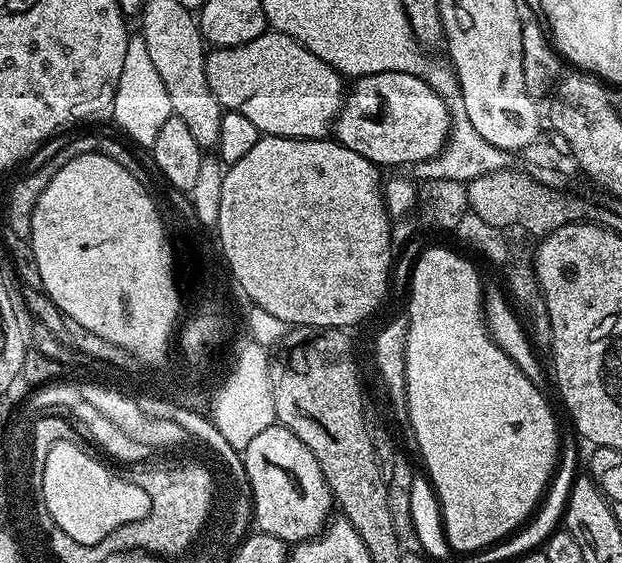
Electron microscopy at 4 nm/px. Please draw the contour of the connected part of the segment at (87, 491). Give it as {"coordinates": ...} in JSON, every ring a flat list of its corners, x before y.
{"coordinates":[[74,441,58,442,48,449,43,491,53,526,64,529,72,541,89,547,104,541,104,537,120,529,120,525,132,525,132,521,140,521,150,512,150,498,141,482,121,479]]}

